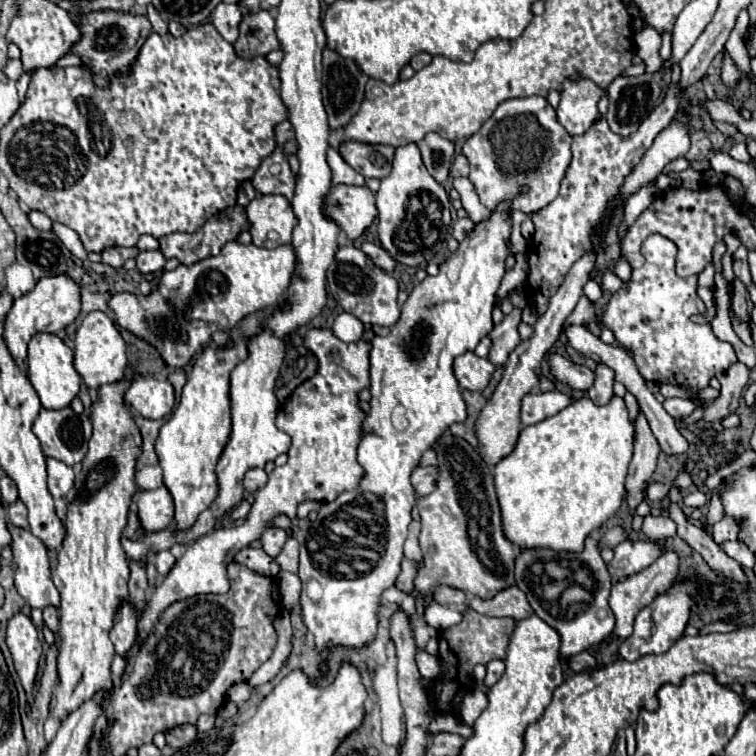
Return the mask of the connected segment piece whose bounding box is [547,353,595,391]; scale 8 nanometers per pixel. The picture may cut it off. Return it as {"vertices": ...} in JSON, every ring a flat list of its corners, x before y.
{"vertices":[[553,353,547,363,549,363,551,375,553,375,559,383,563,383,563,385,567,385,567,387,587,391,587,389,593,385,593,381,595,381,593,369,583,367,583,365,577,365,577,363,573,363,573,361,565,359,565,357,559,355,559,353]]}

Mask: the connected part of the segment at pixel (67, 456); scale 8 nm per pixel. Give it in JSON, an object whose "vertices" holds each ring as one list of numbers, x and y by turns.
{"vertices":[[67,407,63,411,41,409,33,433,41,441,41,451,45,457,53,457,73,467,87,455,87,443,91,431,85,431,83,419,71,419,73,411]]}

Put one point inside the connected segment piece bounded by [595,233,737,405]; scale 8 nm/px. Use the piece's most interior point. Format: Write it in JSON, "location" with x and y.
{"location":[670,348]}

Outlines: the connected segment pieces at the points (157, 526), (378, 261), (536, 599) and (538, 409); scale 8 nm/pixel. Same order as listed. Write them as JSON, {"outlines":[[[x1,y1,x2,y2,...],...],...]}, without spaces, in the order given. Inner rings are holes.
{"outlines":[[[165,487,141,491,137,499,139,521,147,533,163,531,173,521,173,499]],[[365,241,365,243,361,245,361,251,363,251,377,267,381,267,381,269,385,269,385,271,393,271,395,263,393,263,393,259,389,259,389,253,387,253,383,247,377,247,375,243]],[[589,537,581,553,553,555,553,551,519,551,515,577,517,587,527,595,527,601,531,603,535,615,559,633,559,659,563,665,567,665,569,659,573,659,577,653,599,645,611,635,615,627,615,617,607,603,611,577,607,573,605,561,601,559,601,551,595,539]],[[531,391,525,395,521,401,521,421,523,425,533,425,539,423,561,409,565,409,571,403,569,395,561,391,551,391,551,393,541,393,541,391]]]}

